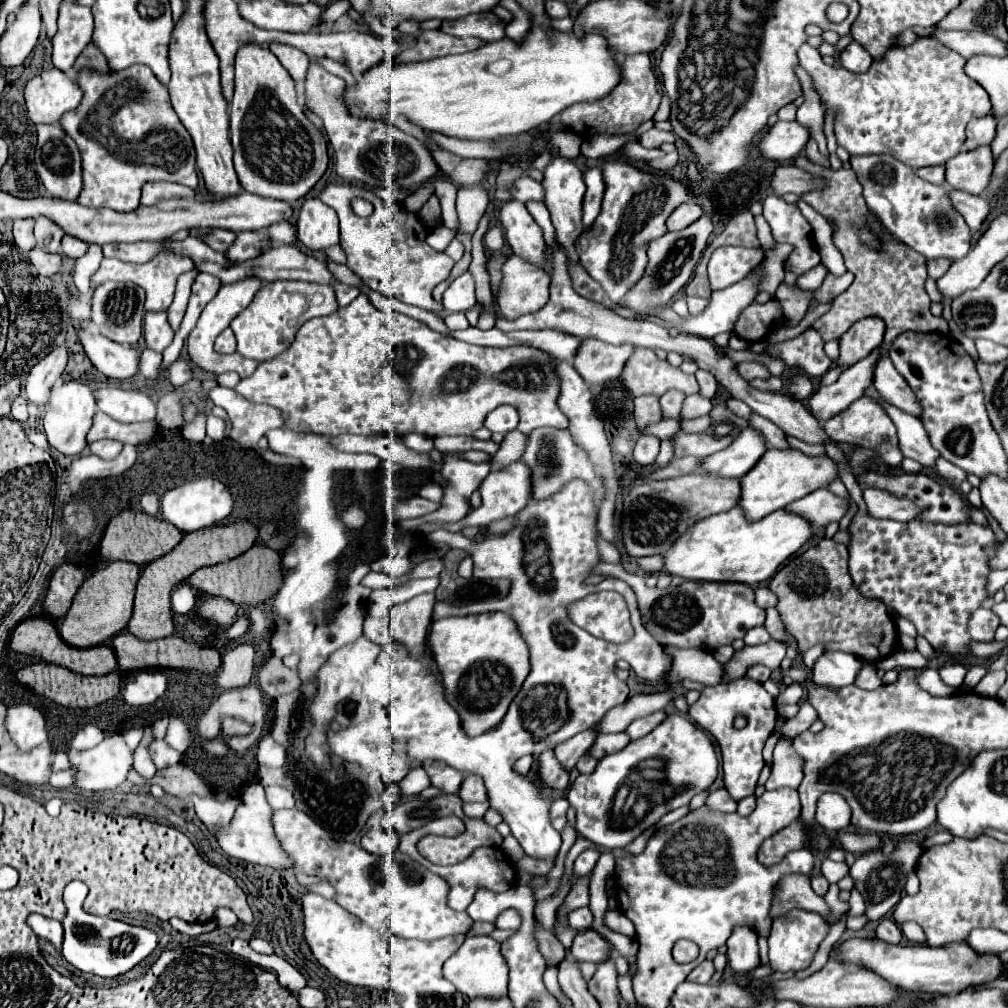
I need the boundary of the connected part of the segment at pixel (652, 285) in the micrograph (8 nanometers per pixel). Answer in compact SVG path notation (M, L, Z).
M707 215L699 217L695 223L691 223L689 227L685 227L683 231L675 231L675 233L665 233L663 237L651 241L649 245L649 265L647 271L643 275L643 279L625 295L625 303L637 311L637 313L645 313L649 315L649 309L655 305L665 305L673 299L673 295L687 285L687 281L693 275L693 269L697 265L697 261L701 259L703 249L707 247L707 239L713 231L713 223Z

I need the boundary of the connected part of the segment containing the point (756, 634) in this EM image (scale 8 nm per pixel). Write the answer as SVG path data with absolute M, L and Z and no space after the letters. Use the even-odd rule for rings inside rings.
M753 627L751 631L747 631L743 641L745 641L745 645L761 645L761 643L771 641L771 635L767 633L765 627Z

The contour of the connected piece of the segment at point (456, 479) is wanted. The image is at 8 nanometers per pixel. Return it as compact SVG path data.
M459 455L445 457L441 475L445 479L441 507L427 515L427 521L459 521L469 513L469 497L487 477L489 463L471 463Z

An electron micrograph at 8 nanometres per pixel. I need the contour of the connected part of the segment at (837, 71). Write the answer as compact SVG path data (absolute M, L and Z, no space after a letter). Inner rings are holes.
M919 37L907 47L891 47L881 59L873 59L865 73L851 73L843 67L823 63L819 51L809 45L799 49L799 63L811 75L813 89L819 93L825 111L833 113L833 131L839 147L847 149L851 157L887 153L913 169L945 165L947 159L961 151L967 123L975 117L991 113L991 99L987 91L963 73L965 59L935 37Z

